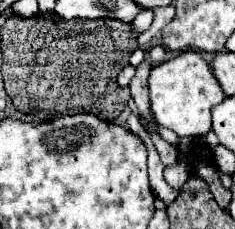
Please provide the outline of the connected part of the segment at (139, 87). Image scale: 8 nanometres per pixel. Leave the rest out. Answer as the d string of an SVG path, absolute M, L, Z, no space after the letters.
M144 59L138 67L136 67L136 75L130 81L130 91L132 91L132 99L138 105L138 111L142 117L146 117L150 123L154 123L152 113L150 113L150 99L148 99L148 75L152 69L152 61Z

